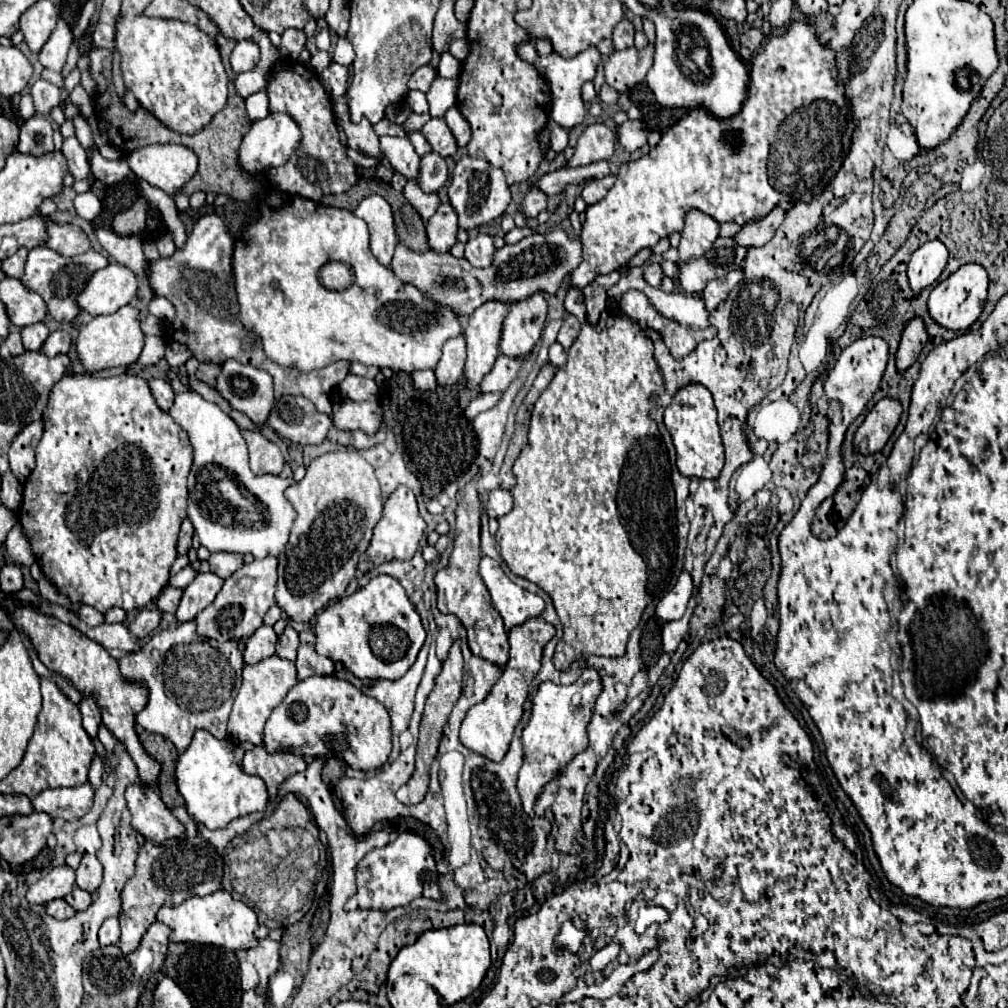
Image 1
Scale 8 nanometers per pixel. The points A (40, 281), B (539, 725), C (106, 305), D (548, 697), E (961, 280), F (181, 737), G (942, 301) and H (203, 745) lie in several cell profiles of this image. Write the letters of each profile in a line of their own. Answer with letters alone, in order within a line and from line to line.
A
B D
C
E G
F
H

